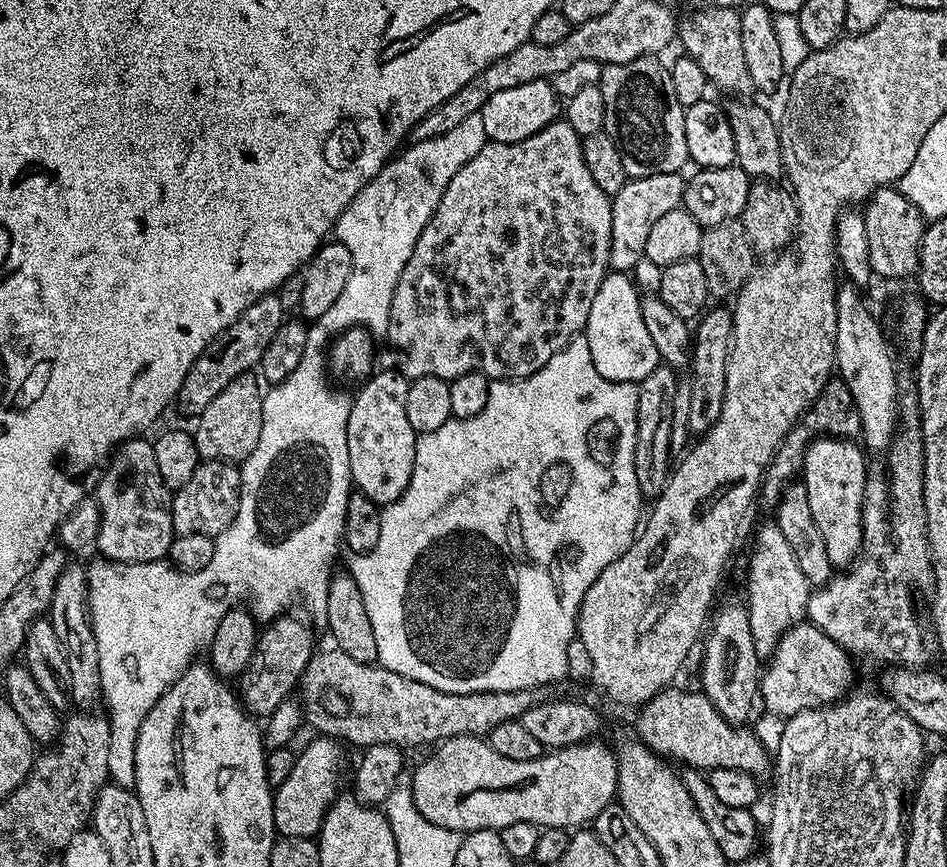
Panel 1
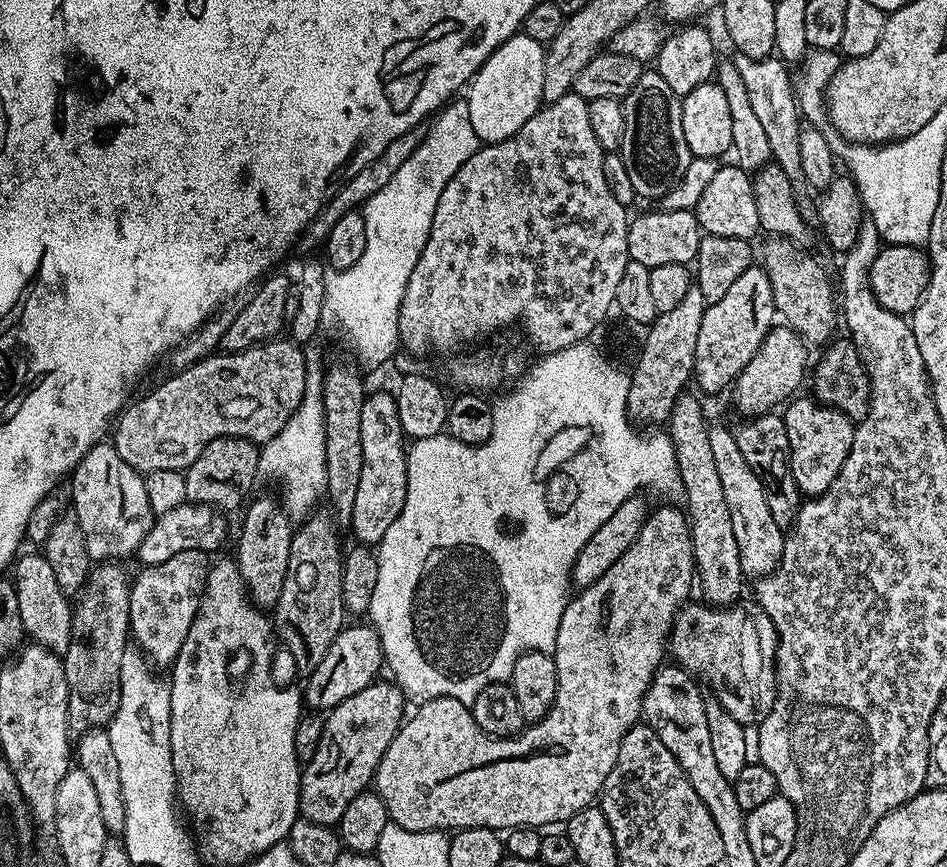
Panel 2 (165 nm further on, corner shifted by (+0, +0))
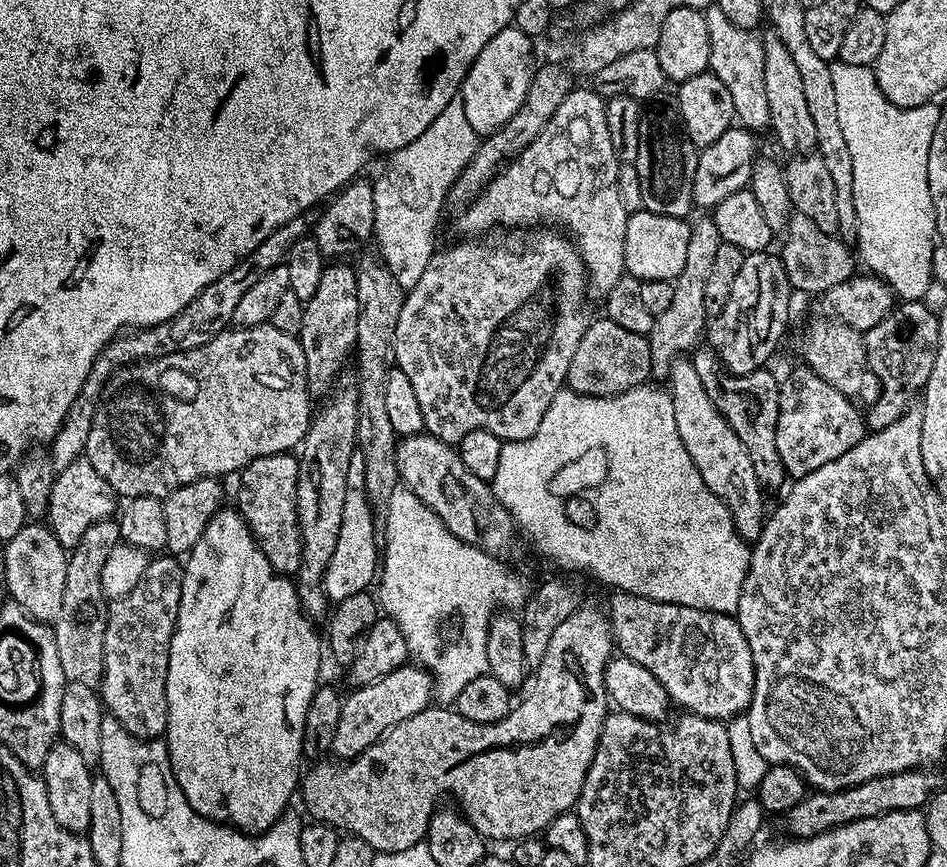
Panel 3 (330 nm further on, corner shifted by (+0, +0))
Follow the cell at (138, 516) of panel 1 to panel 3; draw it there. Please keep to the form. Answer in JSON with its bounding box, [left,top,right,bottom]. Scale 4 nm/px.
[47,458,118,550]

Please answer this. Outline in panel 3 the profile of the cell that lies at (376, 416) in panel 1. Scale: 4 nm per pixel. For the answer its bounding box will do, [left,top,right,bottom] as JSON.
[324,455,378,602]

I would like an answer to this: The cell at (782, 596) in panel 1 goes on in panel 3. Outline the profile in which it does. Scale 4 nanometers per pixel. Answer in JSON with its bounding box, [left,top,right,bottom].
[666,358,766,542]

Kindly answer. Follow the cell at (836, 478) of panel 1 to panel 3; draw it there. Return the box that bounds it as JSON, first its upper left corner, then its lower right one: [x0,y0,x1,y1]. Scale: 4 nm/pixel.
[778,366,866,478]

